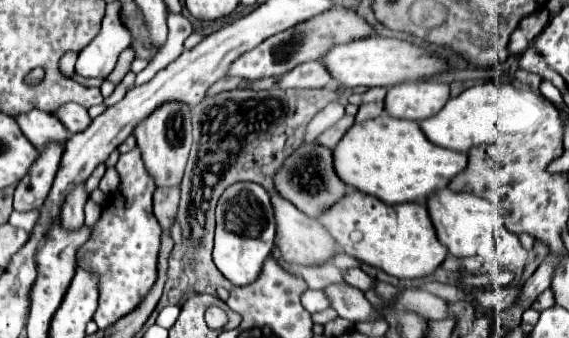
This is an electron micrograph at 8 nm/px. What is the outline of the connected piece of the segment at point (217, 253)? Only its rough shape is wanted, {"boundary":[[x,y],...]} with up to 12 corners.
{"boundary":[[257,183],[217,203],[213,261],[253,283],[273,251],[275,219]]}

